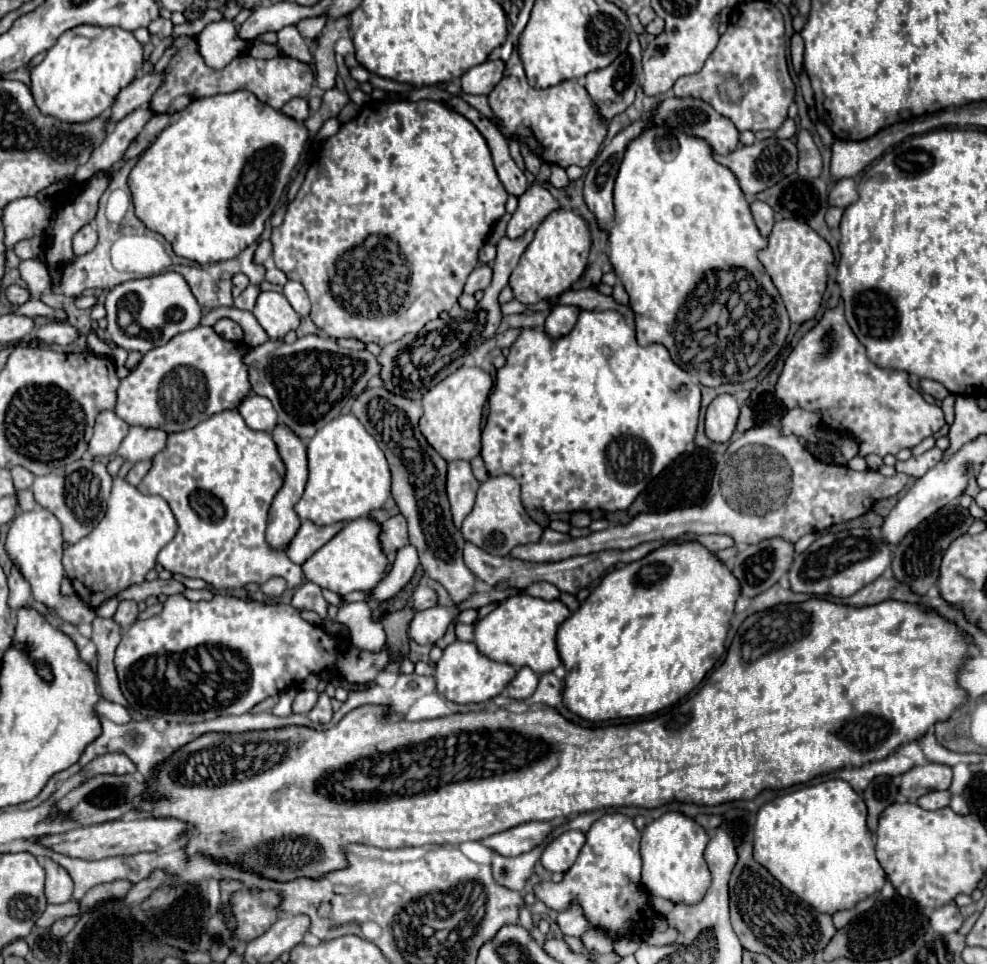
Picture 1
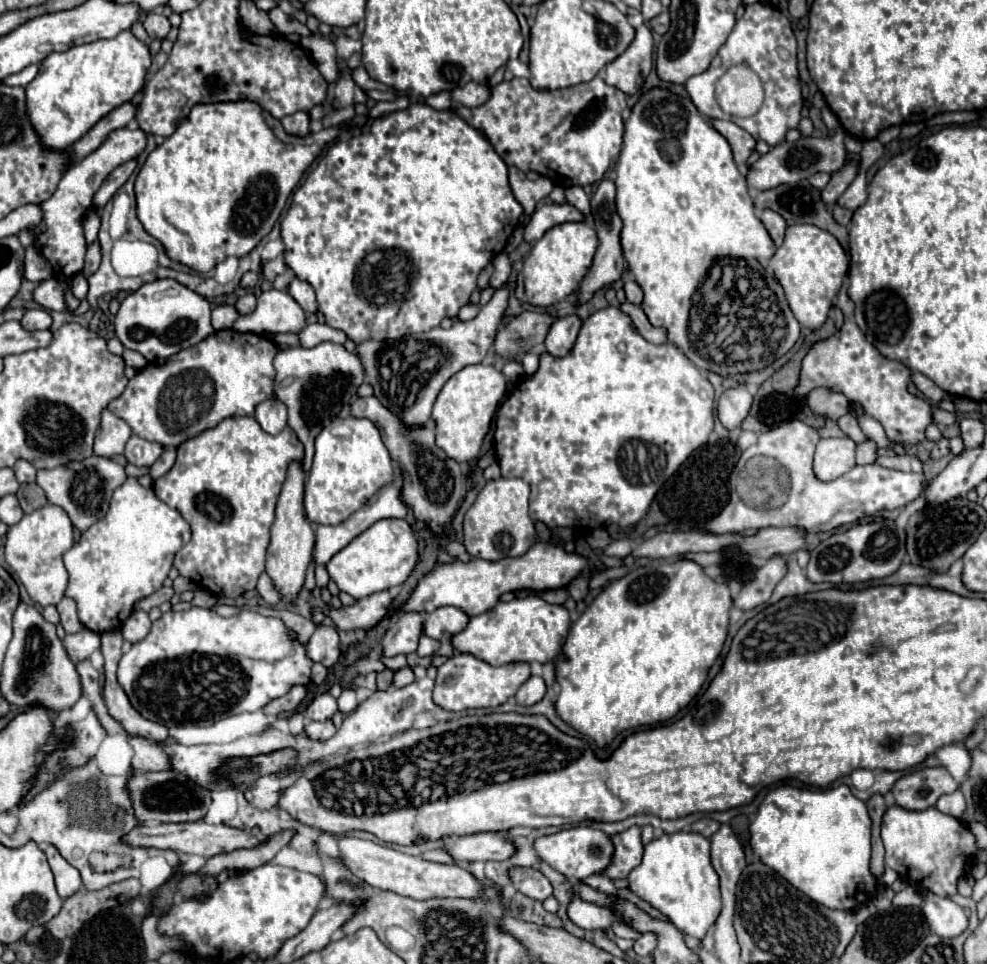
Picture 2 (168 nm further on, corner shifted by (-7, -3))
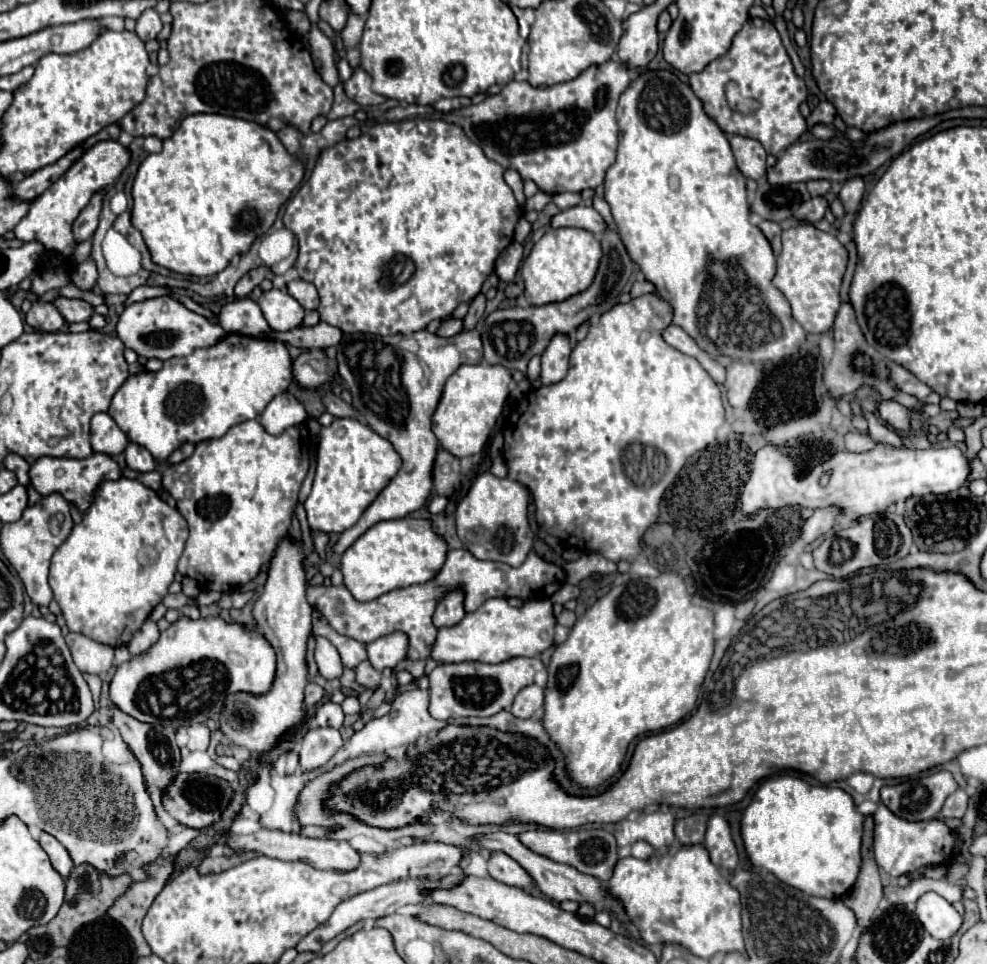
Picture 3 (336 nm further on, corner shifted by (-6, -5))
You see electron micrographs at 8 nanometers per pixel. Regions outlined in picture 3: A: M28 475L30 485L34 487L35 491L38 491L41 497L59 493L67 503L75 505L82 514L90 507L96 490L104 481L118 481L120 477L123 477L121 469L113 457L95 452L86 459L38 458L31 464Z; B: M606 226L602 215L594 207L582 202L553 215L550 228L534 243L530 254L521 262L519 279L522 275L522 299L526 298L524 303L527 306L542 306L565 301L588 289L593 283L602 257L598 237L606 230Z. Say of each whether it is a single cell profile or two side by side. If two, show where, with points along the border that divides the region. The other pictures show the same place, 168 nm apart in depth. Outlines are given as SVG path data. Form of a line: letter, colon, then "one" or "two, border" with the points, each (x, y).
A: one
B: two, border (550, 228), (575, 226), (585, 228), (597, 237)

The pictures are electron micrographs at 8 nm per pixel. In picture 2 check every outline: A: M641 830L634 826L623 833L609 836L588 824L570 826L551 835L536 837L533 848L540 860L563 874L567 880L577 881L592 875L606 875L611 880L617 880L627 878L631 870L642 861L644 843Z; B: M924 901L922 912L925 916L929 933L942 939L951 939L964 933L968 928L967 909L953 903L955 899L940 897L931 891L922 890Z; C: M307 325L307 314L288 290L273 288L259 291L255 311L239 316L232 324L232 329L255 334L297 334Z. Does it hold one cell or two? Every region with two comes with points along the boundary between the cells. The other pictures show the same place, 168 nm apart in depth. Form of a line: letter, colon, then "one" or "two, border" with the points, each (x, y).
A: two, border (612, 836), (611, 840), (614, 845), (613, 860), (605, 870), (605, 874)
B: one
C: one

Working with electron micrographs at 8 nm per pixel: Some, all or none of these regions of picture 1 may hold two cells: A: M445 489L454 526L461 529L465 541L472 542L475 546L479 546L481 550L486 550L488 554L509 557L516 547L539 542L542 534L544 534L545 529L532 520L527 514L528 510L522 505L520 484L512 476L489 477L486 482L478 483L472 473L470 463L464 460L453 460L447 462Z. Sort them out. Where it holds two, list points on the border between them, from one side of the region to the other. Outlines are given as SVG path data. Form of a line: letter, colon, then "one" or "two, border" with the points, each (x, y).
A: two, border (480, 483), (476, 490), (474, 503), (463, 519), (461, 528)

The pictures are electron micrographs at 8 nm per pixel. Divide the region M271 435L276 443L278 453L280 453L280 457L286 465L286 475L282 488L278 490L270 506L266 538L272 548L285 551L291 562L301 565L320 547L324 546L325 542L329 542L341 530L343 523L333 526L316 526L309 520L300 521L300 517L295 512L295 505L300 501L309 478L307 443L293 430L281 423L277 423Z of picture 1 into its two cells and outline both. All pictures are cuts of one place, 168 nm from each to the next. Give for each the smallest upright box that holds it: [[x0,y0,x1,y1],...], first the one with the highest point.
[[266,423,309,551],[285,520,343,565]]

